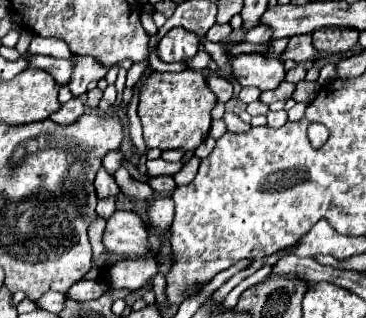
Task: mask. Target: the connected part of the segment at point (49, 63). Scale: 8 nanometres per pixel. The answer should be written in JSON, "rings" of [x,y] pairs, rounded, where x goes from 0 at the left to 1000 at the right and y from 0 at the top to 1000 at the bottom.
{"rings":[[[77,173],[77,211],[131,223],[158,255],[158,267],[180,267],[197,230],[197,198],[186,186],[153,186],[137,173]]]}

